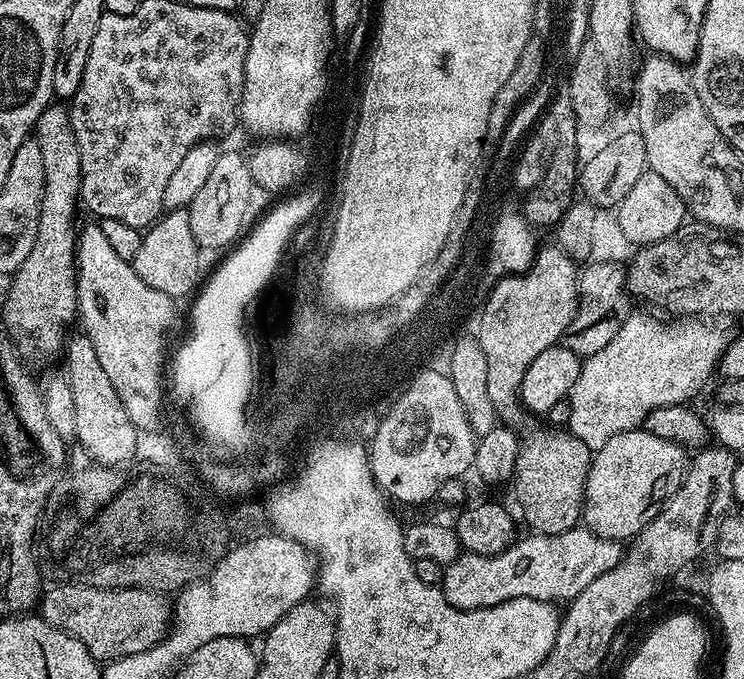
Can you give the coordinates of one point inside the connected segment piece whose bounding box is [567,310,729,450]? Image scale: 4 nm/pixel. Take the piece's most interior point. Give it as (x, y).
(648, 364)

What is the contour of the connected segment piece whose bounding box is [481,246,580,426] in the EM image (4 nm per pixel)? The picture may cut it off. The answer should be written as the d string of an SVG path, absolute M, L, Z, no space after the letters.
M551 246L539 253L533 263L524 272L505 276L493 286L481 314L484 315L482 354L486 354L486 379L490 398L496 407L497 417L505 425L516 426L522 413L520 387L522 378L526 378L526 370L530 370L530 362L542 354L542 350L555 348L564 339L570 322L576 313L580 301L580 277L577 261L572 260L558 246Z

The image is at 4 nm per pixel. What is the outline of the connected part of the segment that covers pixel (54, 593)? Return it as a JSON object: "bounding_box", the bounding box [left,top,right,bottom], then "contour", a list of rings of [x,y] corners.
{"bounding_box":[38,582,170,662],"contour":[[[56,582],[51,585],[52,589],[41,595],[38,605],[39,615],[44,617],[50,626],[62,629],[66,634],[73,636],[91,656],[97,661],[107,662],[118,660],[122,656],[129,656],[135,652],[141,652],[162,639],[168,633],[170,625],[164,621],[163,605],[151,597],[145,596],[143,591],[117,592],[115,590],[91,589],[88,586],[73,584],[71,582]]]}

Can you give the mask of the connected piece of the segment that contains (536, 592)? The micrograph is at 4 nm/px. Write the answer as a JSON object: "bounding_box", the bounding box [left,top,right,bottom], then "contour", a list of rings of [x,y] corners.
{"bounding_box":[442,526,622,610],"contour":[[[577,526],[553,536],[527,535],[521,535],[515,543],[493,556],[461,551],[457,560],[444,565],[442,591],[446,602],[458,610],[489,608],[514,598],[570,602],[582,594],[590,582],[614,570],[622,555],[617,541],[602,538],[587,526]]]}

